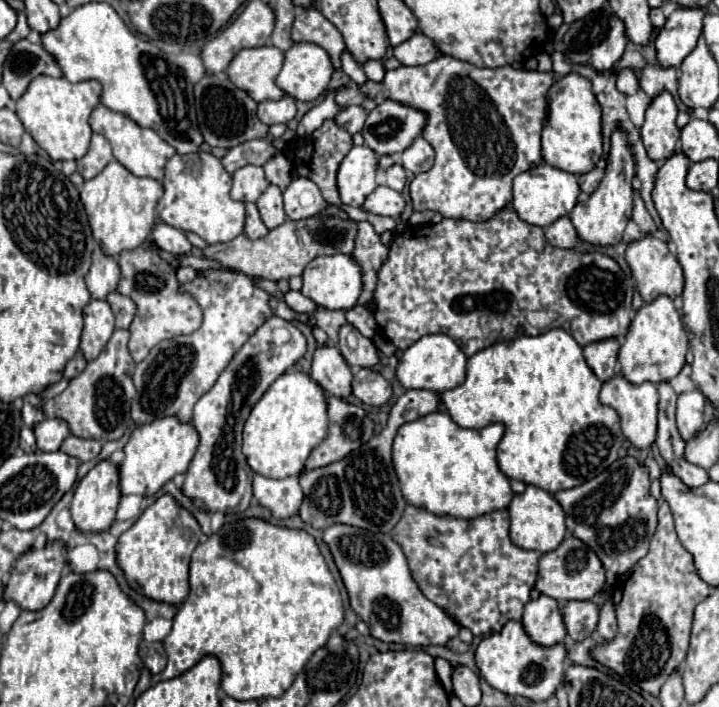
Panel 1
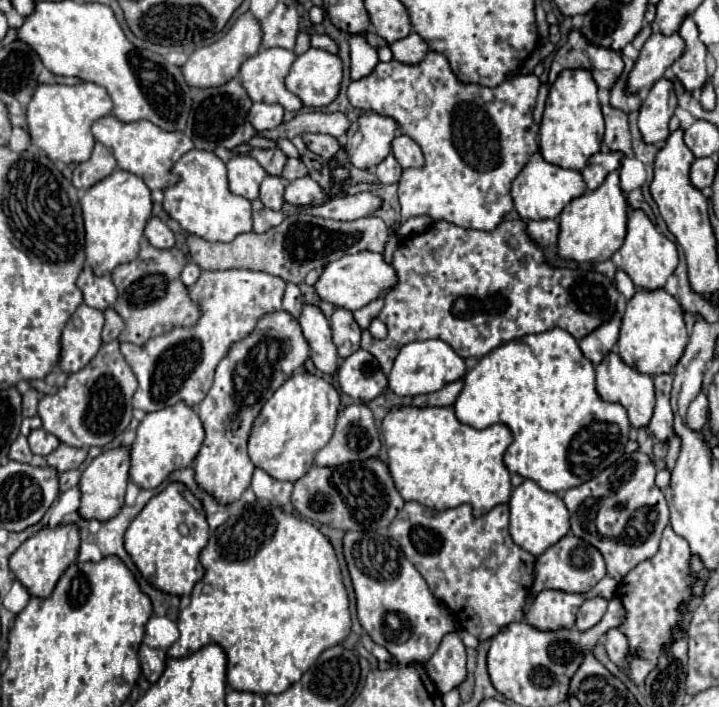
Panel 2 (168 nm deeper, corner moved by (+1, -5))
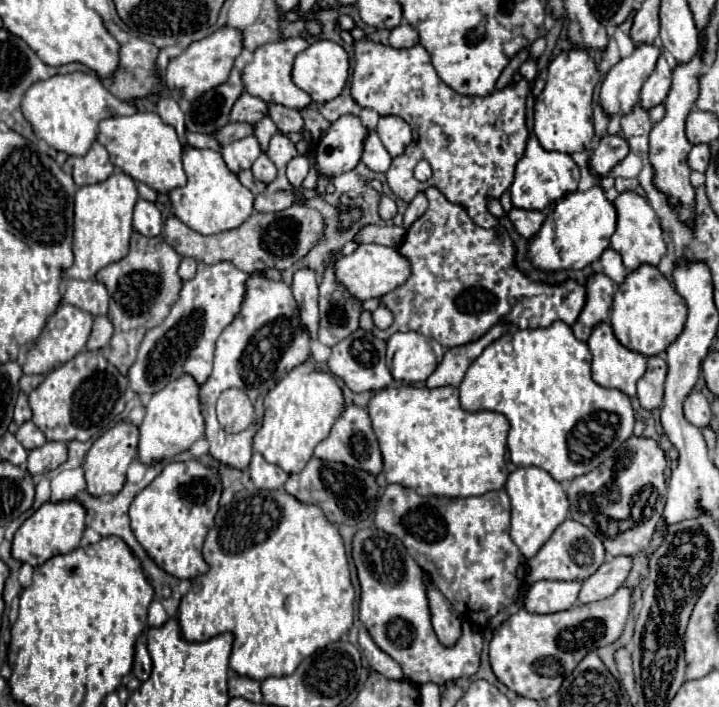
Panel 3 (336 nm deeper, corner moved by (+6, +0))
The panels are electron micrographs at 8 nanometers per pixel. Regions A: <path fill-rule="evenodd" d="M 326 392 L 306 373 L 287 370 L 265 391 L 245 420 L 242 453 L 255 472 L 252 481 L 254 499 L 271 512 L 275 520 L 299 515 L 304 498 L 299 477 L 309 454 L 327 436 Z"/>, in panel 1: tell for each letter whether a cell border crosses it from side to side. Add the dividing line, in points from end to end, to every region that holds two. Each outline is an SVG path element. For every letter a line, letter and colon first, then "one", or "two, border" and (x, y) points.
A: two, border (256, 474), (258, 473), (270, 478), (283, 478), (290, 475), (298, 477)

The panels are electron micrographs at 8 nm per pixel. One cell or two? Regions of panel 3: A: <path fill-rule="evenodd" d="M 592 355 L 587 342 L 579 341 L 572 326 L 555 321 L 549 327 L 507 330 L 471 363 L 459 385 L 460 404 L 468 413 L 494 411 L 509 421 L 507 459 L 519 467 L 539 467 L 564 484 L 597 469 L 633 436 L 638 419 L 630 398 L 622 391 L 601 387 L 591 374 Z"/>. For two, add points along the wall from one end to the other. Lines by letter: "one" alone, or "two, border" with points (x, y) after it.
A: one

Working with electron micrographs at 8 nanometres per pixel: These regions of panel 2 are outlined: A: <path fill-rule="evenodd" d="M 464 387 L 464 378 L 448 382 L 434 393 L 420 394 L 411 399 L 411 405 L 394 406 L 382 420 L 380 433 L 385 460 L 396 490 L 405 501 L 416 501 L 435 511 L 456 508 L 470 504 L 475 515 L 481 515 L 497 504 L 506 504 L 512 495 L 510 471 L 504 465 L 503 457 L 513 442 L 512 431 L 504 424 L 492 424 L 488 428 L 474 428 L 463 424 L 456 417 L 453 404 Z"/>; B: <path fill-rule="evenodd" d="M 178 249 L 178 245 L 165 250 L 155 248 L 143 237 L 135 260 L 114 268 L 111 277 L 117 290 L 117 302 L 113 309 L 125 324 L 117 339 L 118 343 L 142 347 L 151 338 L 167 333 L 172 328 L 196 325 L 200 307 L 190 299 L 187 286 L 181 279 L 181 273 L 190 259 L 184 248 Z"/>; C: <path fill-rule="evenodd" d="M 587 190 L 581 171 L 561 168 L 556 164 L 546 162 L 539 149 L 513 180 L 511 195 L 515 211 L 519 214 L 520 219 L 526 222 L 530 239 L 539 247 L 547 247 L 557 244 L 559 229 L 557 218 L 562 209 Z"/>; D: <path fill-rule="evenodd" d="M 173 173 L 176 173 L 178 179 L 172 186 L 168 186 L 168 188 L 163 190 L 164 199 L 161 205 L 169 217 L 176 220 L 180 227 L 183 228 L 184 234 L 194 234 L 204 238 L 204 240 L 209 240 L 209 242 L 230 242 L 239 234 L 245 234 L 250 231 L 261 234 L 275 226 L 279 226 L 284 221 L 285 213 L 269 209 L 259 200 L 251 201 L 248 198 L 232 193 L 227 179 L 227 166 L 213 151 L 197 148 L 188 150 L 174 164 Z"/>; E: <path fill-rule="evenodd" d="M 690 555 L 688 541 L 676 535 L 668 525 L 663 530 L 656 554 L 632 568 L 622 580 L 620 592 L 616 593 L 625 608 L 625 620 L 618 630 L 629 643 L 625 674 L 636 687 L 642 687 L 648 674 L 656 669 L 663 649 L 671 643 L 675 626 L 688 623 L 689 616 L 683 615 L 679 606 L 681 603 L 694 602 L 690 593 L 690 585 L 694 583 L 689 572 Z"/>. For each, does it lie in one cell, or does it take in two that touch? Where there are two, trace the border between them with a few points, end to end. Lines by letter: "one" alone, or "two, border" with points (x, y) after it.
A: two, border (410, 405), (418, 407), (433, 405), (452, 406)
B: one
C: two, border (556, 219), (530, 219), (526, 222)
D: two, border (251, 201), (251, 216), (253, 230)
E: one

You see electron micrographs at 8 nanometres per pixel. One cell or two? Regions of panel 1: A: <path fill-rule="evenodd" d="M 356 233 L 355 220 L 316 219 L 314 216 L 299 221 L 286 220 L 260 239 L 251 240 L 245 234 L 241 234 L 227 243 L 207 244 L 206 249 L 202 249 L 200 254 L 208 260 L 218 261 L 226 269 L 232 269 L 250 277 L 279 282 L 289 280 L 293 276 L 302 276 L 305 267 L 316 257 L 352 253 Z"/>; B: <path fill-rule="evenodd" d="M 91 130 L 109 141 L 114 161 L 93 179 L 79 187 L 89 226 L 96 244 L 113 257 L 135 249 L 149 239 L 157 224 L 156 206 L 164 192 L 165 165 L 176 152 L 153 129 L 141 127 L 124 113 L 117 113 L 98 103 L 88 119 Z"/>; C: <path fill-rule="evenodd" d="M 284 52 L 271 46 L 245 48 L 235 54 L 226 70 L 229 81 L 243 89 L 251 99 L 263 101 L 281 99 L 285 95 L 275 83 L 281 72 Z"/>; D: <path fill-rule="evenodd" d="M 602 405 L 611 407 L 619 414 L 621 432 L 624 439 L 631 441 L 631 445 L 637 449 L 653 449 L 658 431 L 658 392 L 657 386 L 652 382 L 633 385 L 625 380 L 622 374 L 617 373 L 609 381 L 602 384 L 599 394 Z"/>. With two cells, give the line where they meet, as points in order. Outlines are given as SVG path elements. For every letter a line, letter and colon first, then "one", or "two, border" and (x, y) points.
A: one
B: two, border (114, 160), (118, 160), (138, 176), (149, 176), (161, 182)
C: one
D: one

